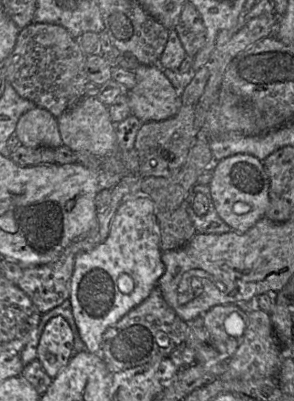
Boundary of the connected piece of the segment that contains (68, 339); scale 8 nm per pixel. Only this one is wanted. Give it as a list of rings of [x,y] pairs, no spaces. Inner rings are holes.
[[[56,315],[47,322],[37,352],[44,370],[54,379],[74,354],[74,334],[64,317]]]

